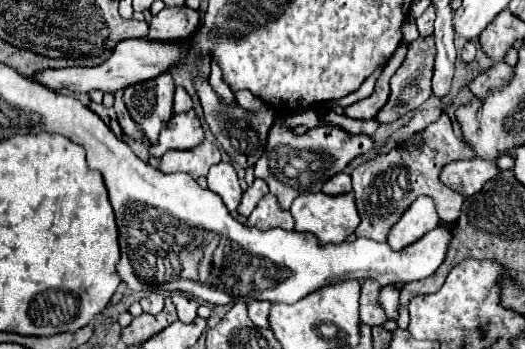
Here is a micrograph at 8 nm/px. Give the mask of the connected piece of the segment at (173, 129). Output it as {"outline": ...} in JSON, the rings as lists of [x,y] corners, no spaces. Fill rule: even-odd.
{"outline":[[[195,111],[179,113],[169,119],[169,123],[163,127],[157,145],[149,147],[149,157],[163,157],[171,149],[191,149],[199,145],[205,139],[201,123],[195,115]]]}

